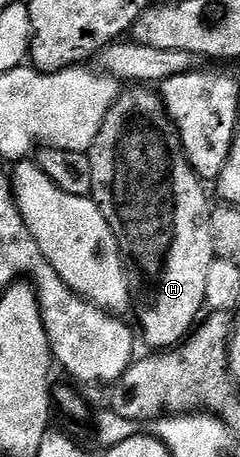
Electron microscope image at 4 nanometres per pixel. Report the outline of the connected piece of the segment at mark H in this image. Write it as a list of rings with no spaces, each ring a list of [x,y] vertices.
[[[145,84],[122,89],[87,153],[93,185],[91,197],[115,232],[136,281],[137,278],[141,281],[141,291],[135,294],[136,325],[139,330],[141,325],[154,351],[168,351],[185,341],[202,317],[201,310],[206,309],[207,272],[215,257],[209,223],[211,201],[205,195],[206,183],[191,168],[181,137],[177,135],[177,124],[170,120],[160,93]]]

